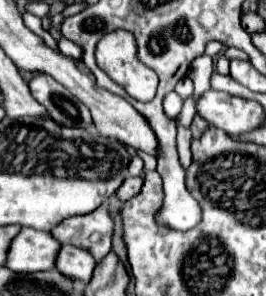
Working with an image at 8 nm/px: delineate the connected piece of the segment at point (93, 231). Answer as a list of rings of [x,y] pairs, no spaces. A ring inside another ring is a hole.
[[[100,206],[94,214],[68,218],[66,222],[58,224],[52,230],[54,238],[62,244],[74,244],[86,248],[98,258],[98,262],[112,250],[112,234],[114,234],[114,220],[108,212],[108,206]]]

